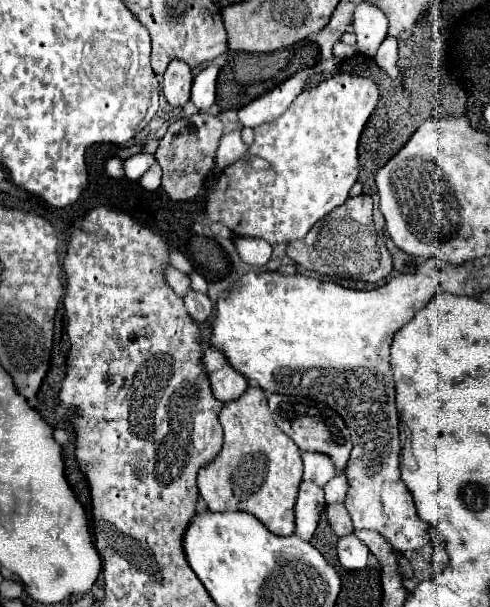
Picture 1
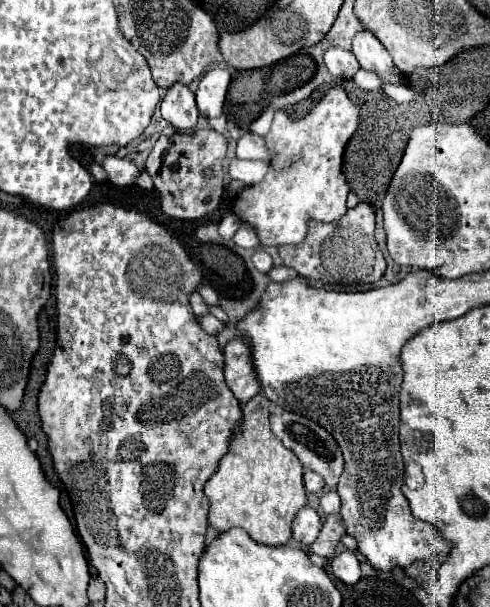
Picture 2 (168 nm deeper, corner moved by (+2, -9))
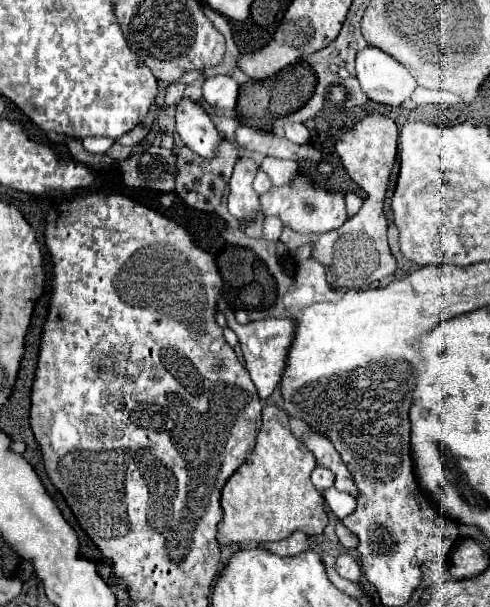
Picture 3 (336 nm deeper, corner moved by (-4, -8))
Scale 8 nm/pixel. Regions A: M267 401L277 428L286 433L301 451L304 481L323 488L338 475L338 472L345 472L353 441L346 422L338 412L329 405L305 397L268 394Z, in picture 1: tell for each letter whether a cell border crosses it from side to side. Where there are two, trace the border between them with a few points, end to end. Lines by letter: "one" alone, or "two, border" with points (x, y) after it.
A: two, border (301, 452), (304, 450), (323, 452), (330, 458), (337, 472)

